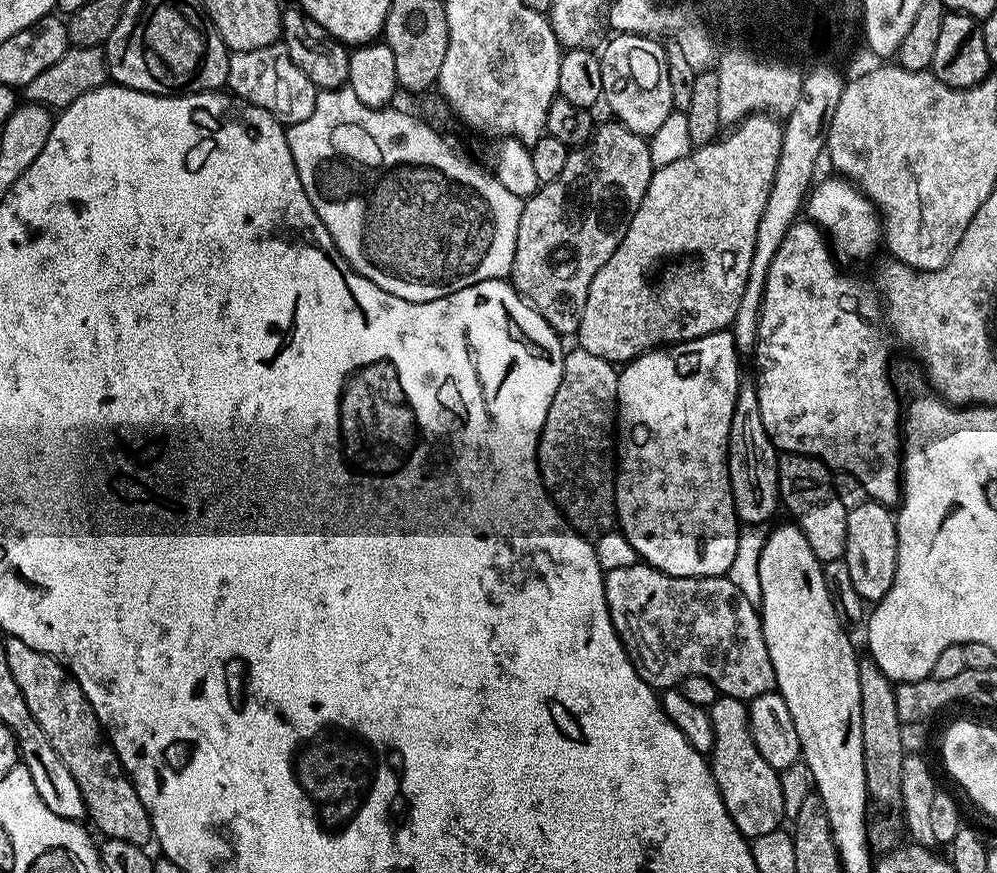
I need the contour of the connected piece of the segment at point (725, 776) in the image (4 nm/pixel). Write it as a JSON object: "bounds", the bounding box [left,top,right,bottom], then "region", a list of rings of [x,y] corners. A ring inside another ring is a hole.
{"bounds":[708,695,785,838],"region":[[[721,695],[708,709],[714,722],[714,746],[710,753],[712,777],[716,779],[722,802],[738,830],[746,838],[770,834],[785,819],[780,772],[762,758],[751,734],[749,705],[733,696]]]}

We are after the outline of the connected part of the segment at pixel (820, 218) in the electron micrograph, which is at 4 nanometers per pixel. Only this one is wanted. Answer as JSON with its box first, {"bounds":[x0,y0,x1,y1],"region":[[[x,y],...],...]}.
{"bounds":[806,179,885,261],"region":[[[821,179],[811,189],[806,201],[807,219],[820,227],[821,232],[830,238],[831,247],[841,261],[868,260],[882,248],[882,241],[885,239],[880,210],[852,181],[835,179]]]}

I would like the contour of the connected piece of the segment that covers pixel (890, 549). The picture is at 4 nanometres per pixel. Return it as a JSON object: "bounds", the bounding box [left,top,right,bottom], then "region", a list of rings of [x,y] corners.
{"bounds":[845,499,898,604],"region":[[[868,499],[862,506],[854,506],[854,510],[848,512],[846,534],[845,560],[850,568],[850,580],[859,596],[874,604],[889,592],[896,577],[898,534],[895,515],[885,505]]]}

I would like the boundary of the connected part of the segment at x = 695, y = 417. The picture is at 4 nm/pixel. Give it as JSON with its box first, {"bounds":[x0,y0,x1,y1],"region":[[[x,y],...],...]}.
{"bounds":[616,330,742,576],"region":[[[725,330],[706,334],[697,340],[684,340],[680,344],[661,346],[653,351],[629,360],[618,372],[618,398],[616,399],[616,435],[618,441],[618,471],[616,474],[616,519],[619,531],[634,546],[637,557],[643,563],[671,576],[723,576],[734,562],[738,550],[738,538],[742,528],[736,519],[732,487],[728,477],[728,439],[730,422],[734,418],[736,396],[740,393],[741,353],[736,351],[736,343],[731,331]]]}

